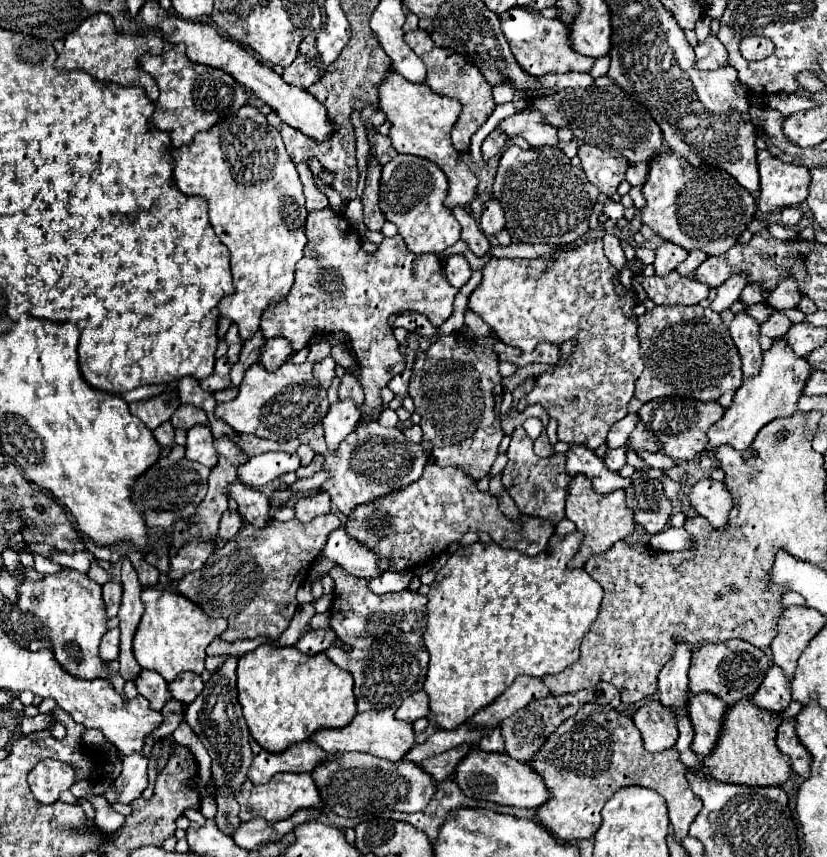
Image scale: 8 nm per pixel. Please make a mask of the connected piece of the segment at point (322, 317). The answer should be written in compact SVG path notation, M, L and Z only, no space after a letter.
M329 206L309 212L305 232L309 242L303 250L303 258L297 262L295 284L283 302L273 304L261 316L261 332L265 338L281 336L289 340L293 350L309 346L317 332L343 332L361 374L365 392L363 410L379 414L383 410L379 388L387 386L387 382L405 368L405 358L397 350L397 340L393 338L387 318L399 312L419 312L427 316L433 326L441 326L451 316L453 298L459 290L443 276L443 266L437 256L417 256L409 252L399 234L385 238L375 254L367 254L361 248L357 230Z

